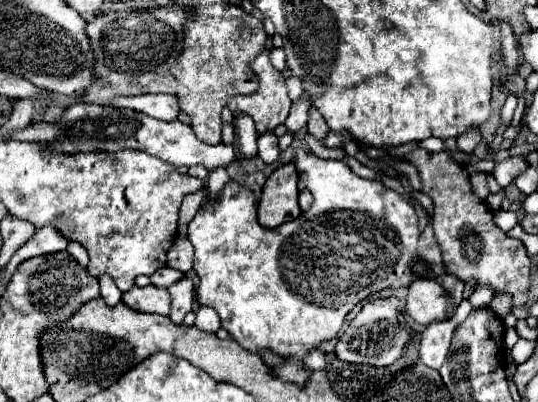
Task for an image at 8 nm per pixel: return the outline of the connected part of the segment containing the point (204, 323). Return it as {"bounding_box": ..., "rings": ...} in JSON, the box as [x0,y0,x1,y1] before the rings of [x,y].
{"bounding_box":[194,306,220,332],"rings":[[[202,306],[202,308],[196,312],[194,326],[196,326],[198,330],[204,330],[204,332],[216,332],[216,330],[220,328],[220,316],[216,314],[214,308]]]}

